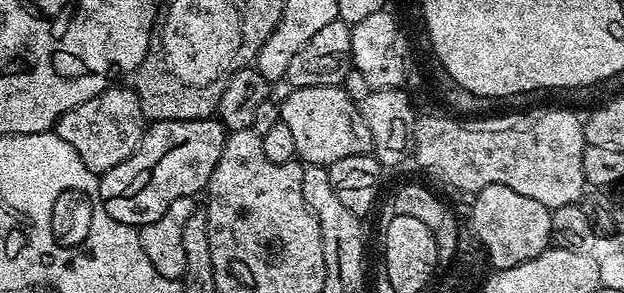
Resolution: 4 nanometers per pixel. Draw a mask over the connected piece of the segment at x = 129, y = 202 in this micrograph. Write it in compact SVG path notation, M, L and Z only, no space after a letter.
M155 120L146 127L141 136L139 146L126 160L119 162L111 170L100 173L97 181L97 193L103 202L103 210L115 218L115 222L140 226L147 222L155 222L175 202L175 198L184 196L196 197L197 192L204 193L209 186L209 179L215 170L215 162L219 162L219 154L223 154L227 129L220 120Z

